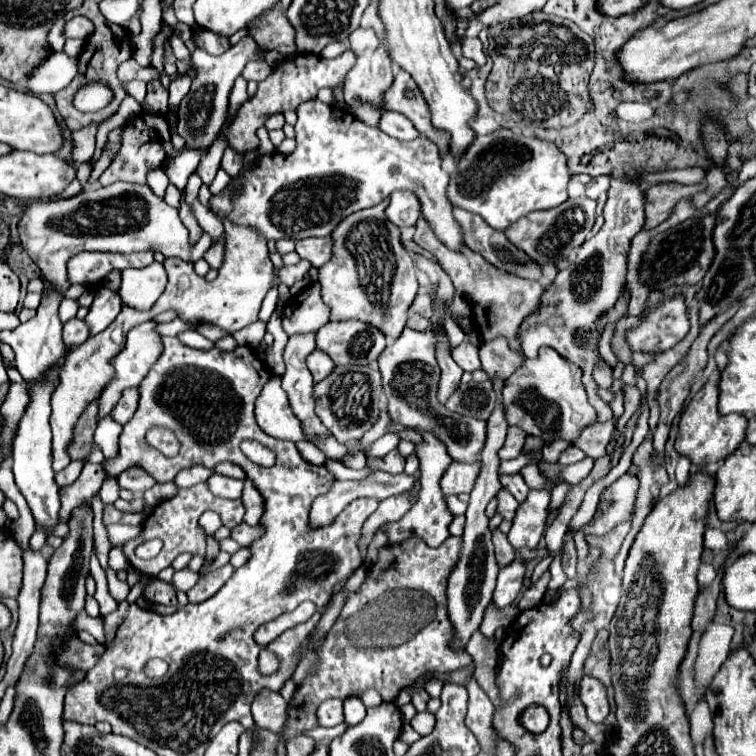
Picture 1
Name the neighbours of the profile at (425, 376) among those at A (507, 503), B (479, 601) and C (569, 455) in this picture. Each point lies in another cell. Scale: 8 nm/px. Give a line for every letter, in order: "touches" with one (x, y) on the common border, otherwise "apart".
A: apart
B: touches (484, 440)
C: apart

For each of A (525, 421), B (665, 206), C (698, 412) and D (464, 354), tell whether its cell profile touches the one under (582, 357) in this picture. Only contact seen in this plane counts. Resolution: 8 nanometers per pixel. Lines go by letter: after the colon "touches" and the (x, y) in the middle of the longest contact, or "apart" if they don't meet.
A: touches (572, 362)
B: touches (644, 209)
C: apart
D: touches (479, 356)

